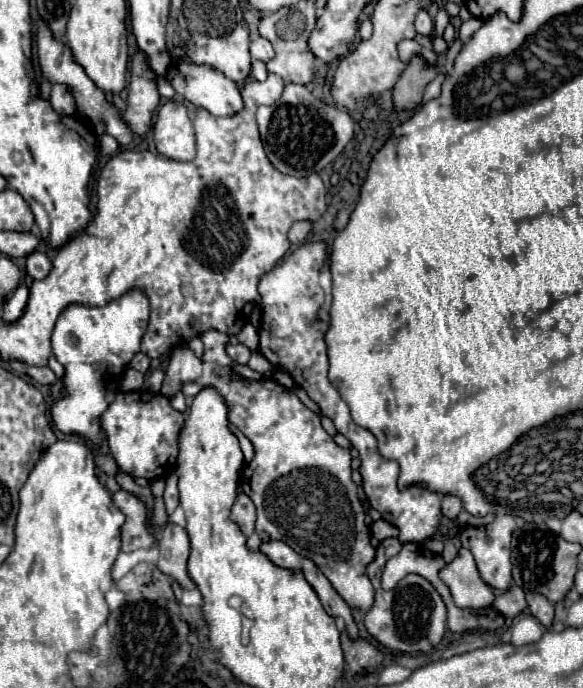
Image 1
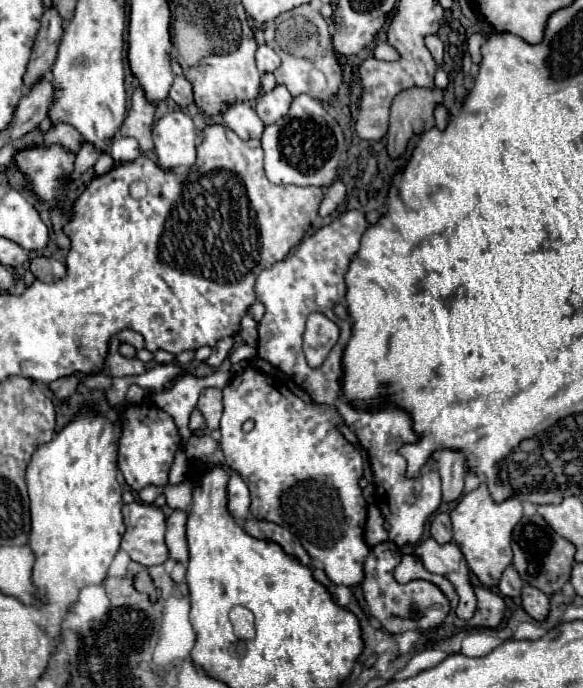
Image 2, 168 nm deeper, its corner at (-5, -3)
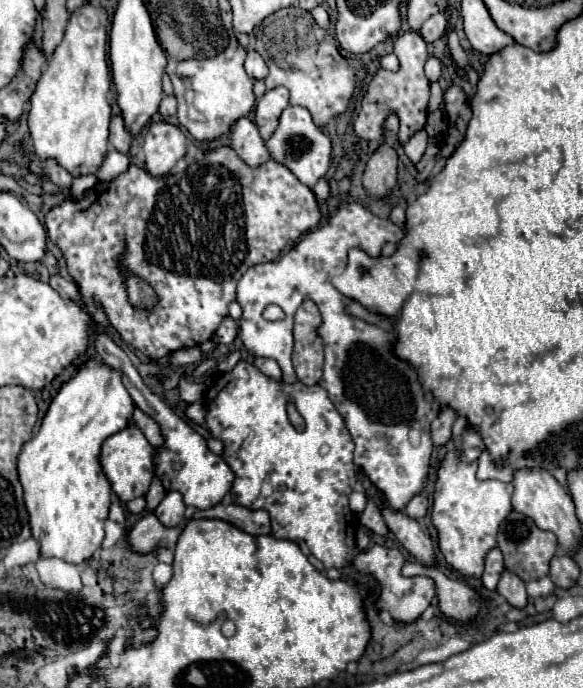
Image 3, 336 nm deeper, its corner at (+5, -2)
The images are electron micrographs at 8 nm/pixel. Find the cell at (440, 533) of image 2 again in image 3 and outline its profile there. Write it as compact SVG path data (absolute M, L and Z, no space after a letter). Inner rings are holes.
M416 494L410 502L408 502L408 506L406 506L406 514L410 516L410 518L422 518L424 514L426 514L426 510L428 510L428 500L426 500L426 496L422 496L422 494Z

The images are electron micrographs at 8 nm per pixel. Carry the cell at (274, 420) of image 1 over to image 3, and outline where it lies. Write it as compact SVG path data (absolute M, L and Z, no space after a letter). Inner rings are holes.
M240 360L230 372L220 374L220 376L214 380L214 384L212 384L210 388L218 388L218 394L212 396L210 402L208 402L206 424L208 424L210 432L212 432L212 436L224 444L222 458L226 460L226 464L230 466L230 470L234 472L234 482L232 482L232 488L230 488L232 500L234 500L236 504L240 504L240 506L250 508L250 510L258 510L258 508L260 508L260 510L266 510L266 512L270 514L270 520L272 520L272 536L274 536L274 538L284 538L284 540L300 540L300 538L304 538L304 542L306 542L308 548L310 548L310 554L314 554L314 556L324 564L324 568L342 568L342 566L346 566L348 562L352 562L354 556L352 556L352 552L350 552L350 548L348 548L348 544L346 544L346 538L354 538L354 536L356 536L356 528L358 528L358 518L356 518L356 516L350 512L350 508L348 508L348 496L352 494L352 490L354 490L354 486L356 486L356 482L358 482L358 480L356 480L356 466L354 466L354 462L352 462L354 442L352 442L352 436L350 436L350 432L348 432L348 428L346 428L346 424L344 424L344 418L338 414L336 406L330 402L326 390L320 388L318 384L316 384L316 386L304 386L302 382L286 384L286 382L272 380L270 376L262 374L254 364L244 362L244 360ZM288 402L292 402L292 404L296 406L298 414L304 418L304 422L306 422L304 432L296 432L294 426L290 424L288 412L286 412ZM280 484L286 484L286 490L284 490L284 492L278 490Z

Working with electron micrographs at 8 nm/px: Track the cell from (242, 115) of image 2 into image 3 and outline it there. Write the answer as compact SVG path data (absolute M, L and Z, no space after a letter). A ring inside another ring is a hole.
M240 118L234 122L230 130L230 142L236 154L252 168L270 160L270 152L260 138L256 124L250 118Z

